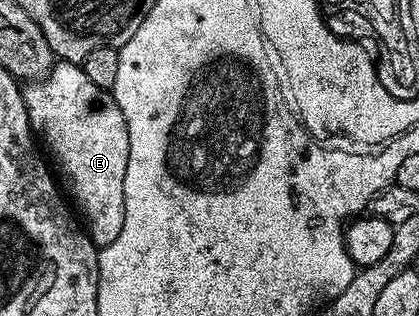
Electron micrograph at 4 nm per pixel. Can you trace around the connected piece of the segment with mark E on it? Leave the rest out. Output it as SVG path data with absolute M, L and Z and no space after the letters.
M66 61L56 62L51 72L41 80L28 82L22 88L22 92L31 130L41 143L43 138L42 146L44 148L47 146L51 150L50 158L53 163L55 158L54 166L57 171L59 166L58 174L61 179L63 174L62 182L65 184L66 194L69 199L71 194L70 202L77 211L79 206L78 214L85 224L87 236L99 249L117 241L117 237L121 234L121 225L125 225L125 169L129 161L129 129L125 125L121 109L115 103L114 94L110 90L93 85L93 81L85 77L80 64Z

